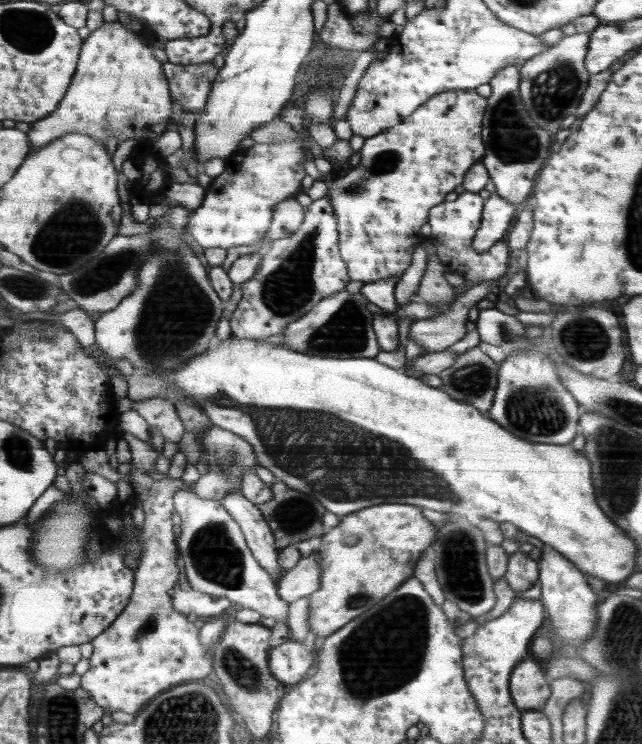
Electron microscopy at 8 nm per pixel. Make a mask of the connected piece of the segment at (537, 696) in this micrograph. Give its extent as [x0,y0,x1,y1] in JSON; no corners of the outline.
[511,656,551,710]

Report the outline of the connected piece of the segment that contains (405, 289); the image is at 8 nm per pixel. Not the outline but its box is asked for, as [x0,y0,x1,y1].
[394,244,427,307]

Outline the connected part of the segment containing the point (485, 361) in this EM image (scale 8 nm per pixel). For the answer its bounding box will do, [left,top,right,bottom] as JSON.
[438,346,498,414]

